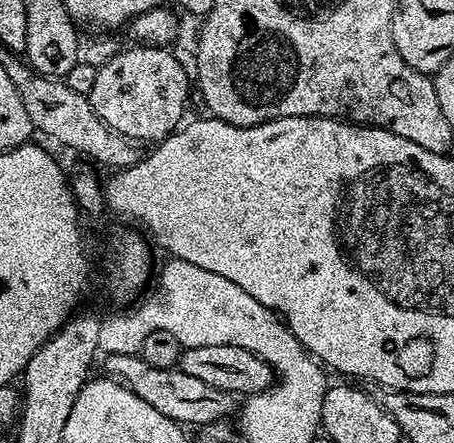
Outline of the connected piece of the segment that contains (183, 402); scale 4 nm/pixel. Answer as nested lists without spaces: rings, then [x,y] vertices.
[[[111,354],[105,356],[104,375],[117,380],[127,386],[143,402],[147,402],[154,410],[159,410],[176,424],[190,426],[189,424],[213,424],[224,416],[229,416],[238,411],[239,400],[236,395],[227,390],[215,390],[215,386],[207,386],[199,378],[191,378],[191,374],[183,374],[180,367],[156,368],[144,360],[141,355],[128,356],[127,354]]]

